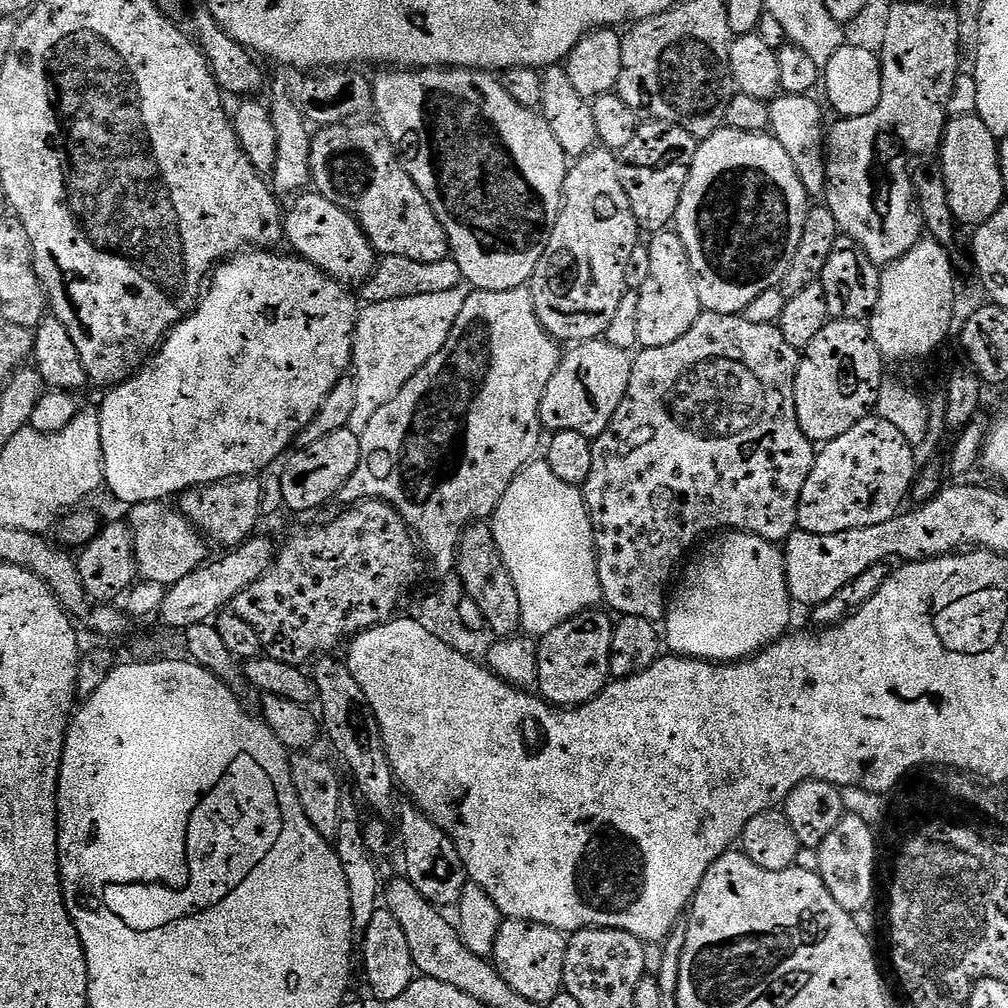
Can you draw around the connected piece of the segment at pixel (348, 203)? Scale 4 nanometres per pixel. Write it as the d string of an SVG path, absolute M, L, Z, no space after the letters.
M324 126L313 135L311 187L352 216L381 257L397 256L420 264L449 259L450 249L442 222L434 218L434 210L430 210L410 174L404 171L384 129L348 127L352 126Z

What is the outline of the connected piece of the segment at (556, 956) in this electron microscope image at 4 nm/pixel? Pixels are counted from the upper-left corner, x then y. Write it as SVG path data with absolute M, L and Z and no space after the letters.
M505 919L496 935L491 959L499 976L518 990L522 998L546 1006L563 989L567 949L568 940L563 932L525 920Z

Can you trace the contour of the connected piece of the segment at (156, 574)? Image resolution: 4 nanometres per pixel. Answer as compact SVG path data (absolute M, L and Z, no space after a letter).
M163 501L133 504L127 509L126 517L133 535L132 549L140 554L138 570L141 579L145 583L156 583L165 588L181 581L207 559L203 535L187 516L168 507L170 506Z

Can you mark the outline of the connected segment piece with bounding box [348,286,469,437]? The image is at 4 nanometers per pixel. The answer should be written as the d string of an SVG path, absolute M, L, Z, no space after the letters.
M464 286L448 292L428 290L359 309L350 365L354 410L350 410L348 419L348 429L355 436L360 437L370 418L374 418L374 414L382 410L382 406L386 406L386 402L390 402L390 398L394 398L394 394L398 394L398 390L402 390L402 386L442 350L442 346L446 346L446 338L450 338L450 330L454 330L454 322L458 322L458 314L462 314L468 294L469 289Z

